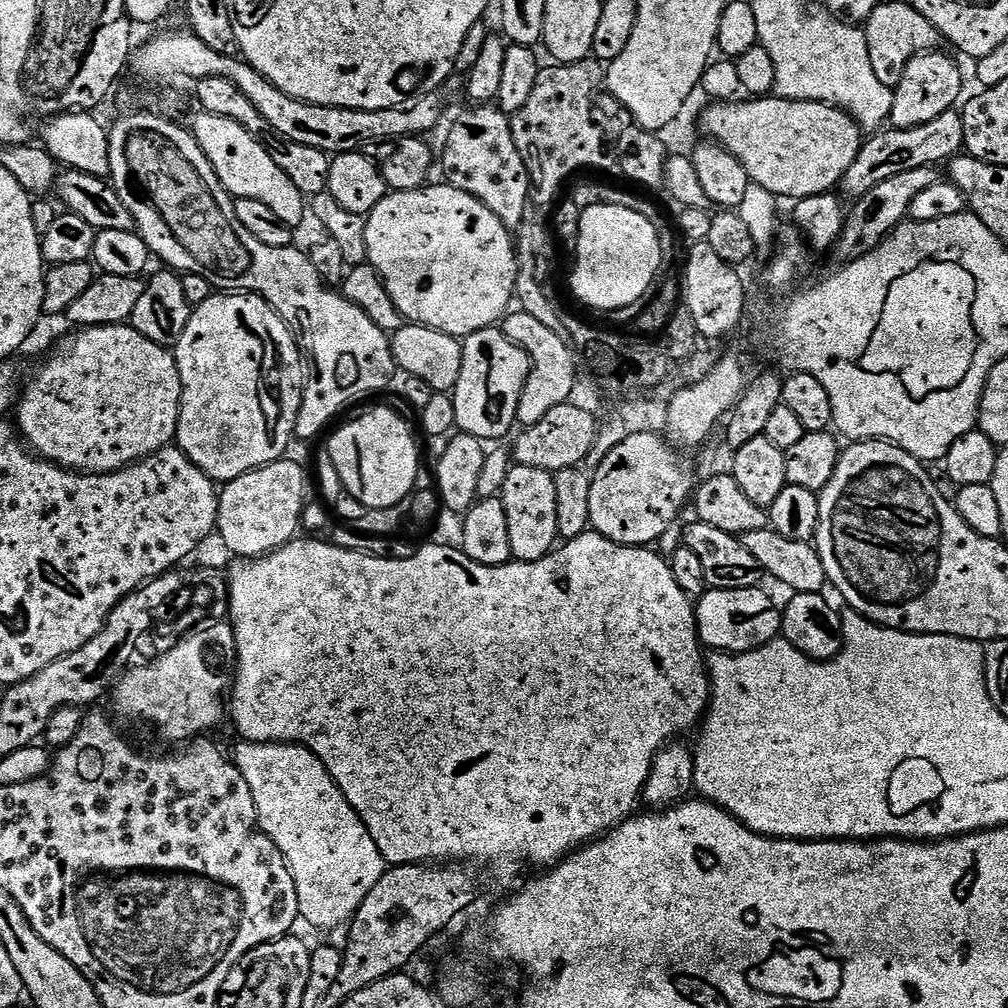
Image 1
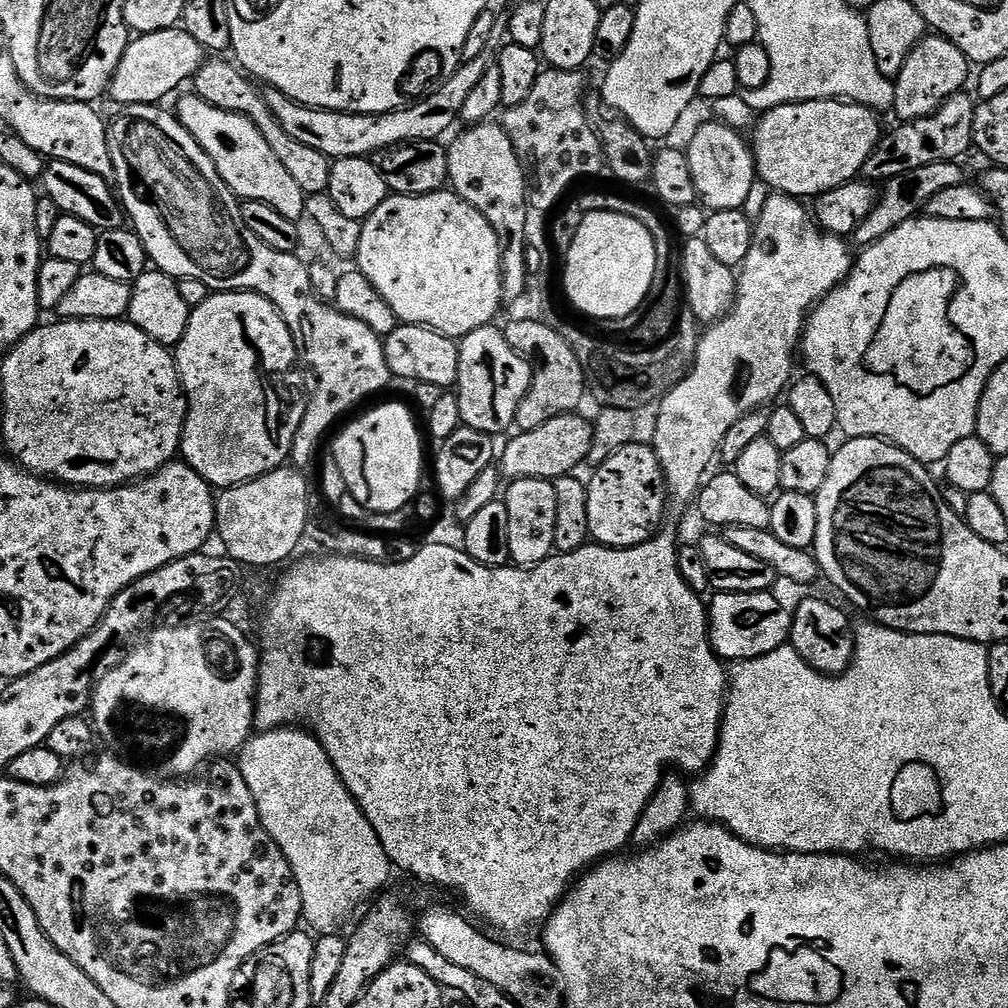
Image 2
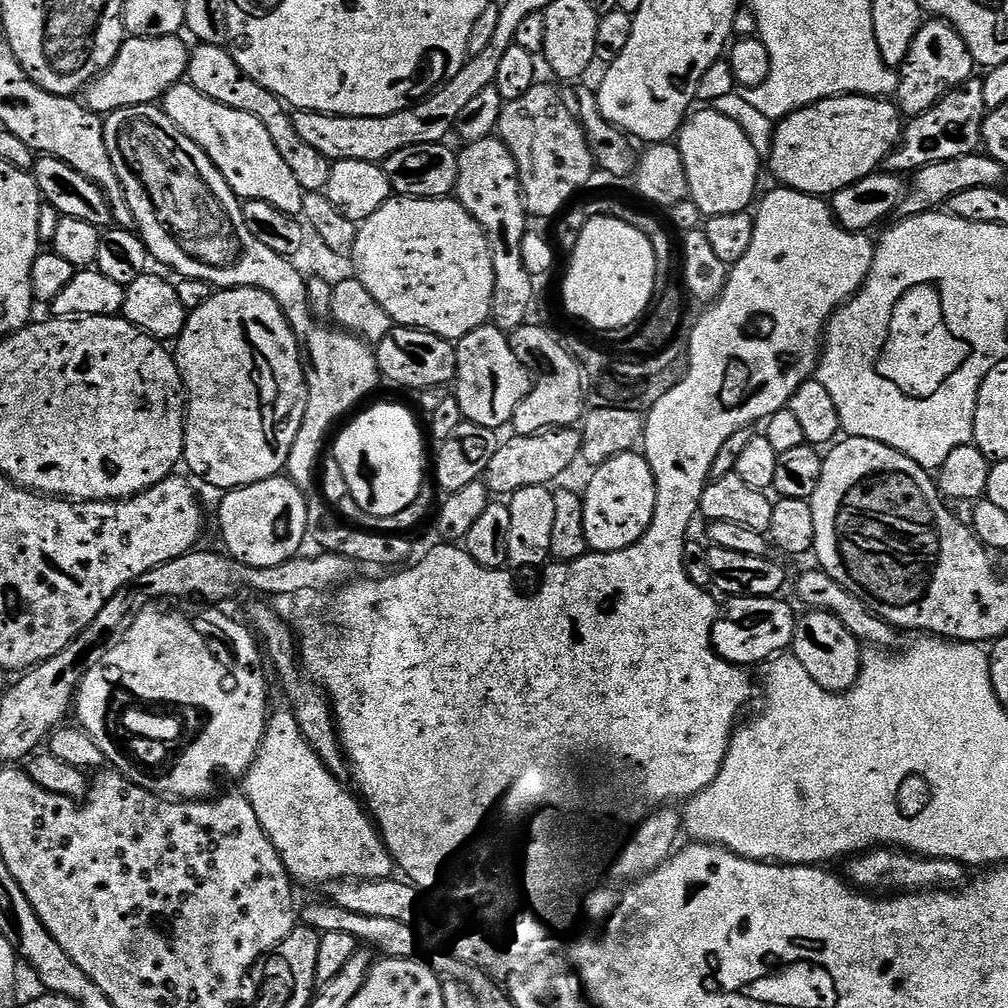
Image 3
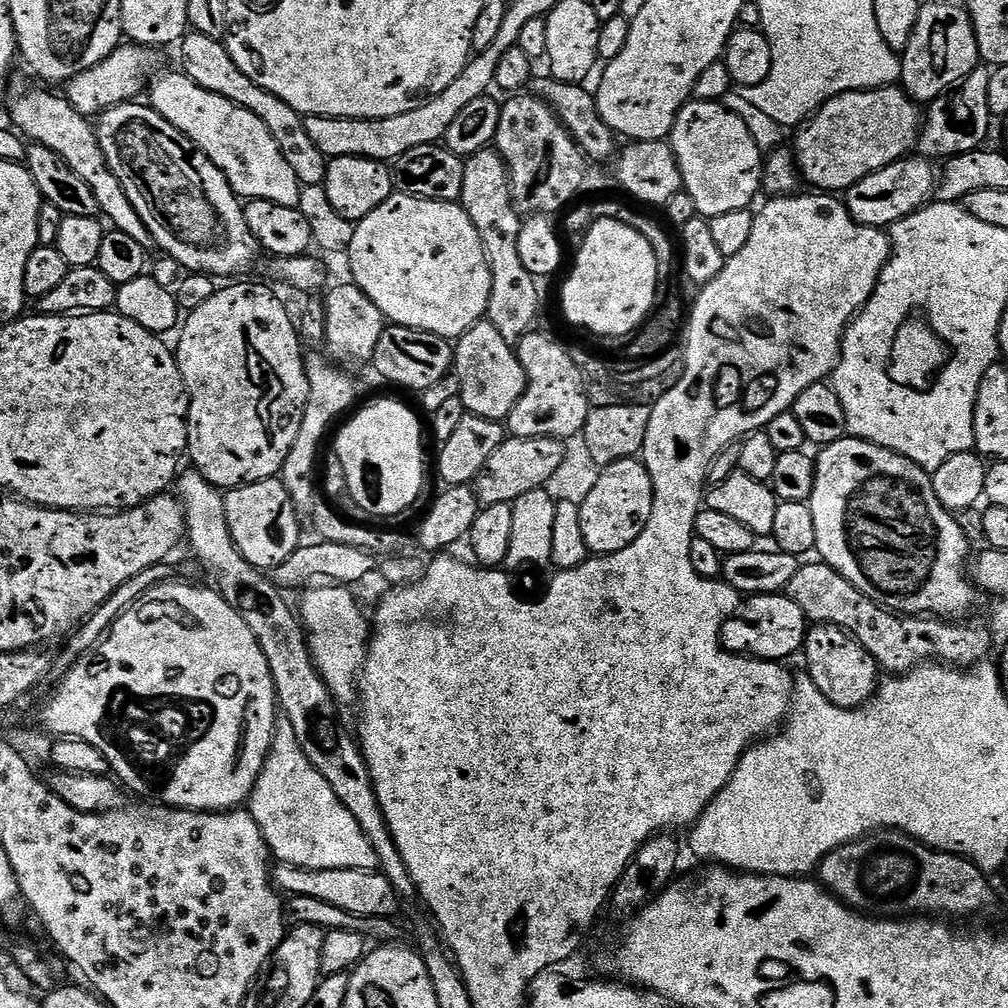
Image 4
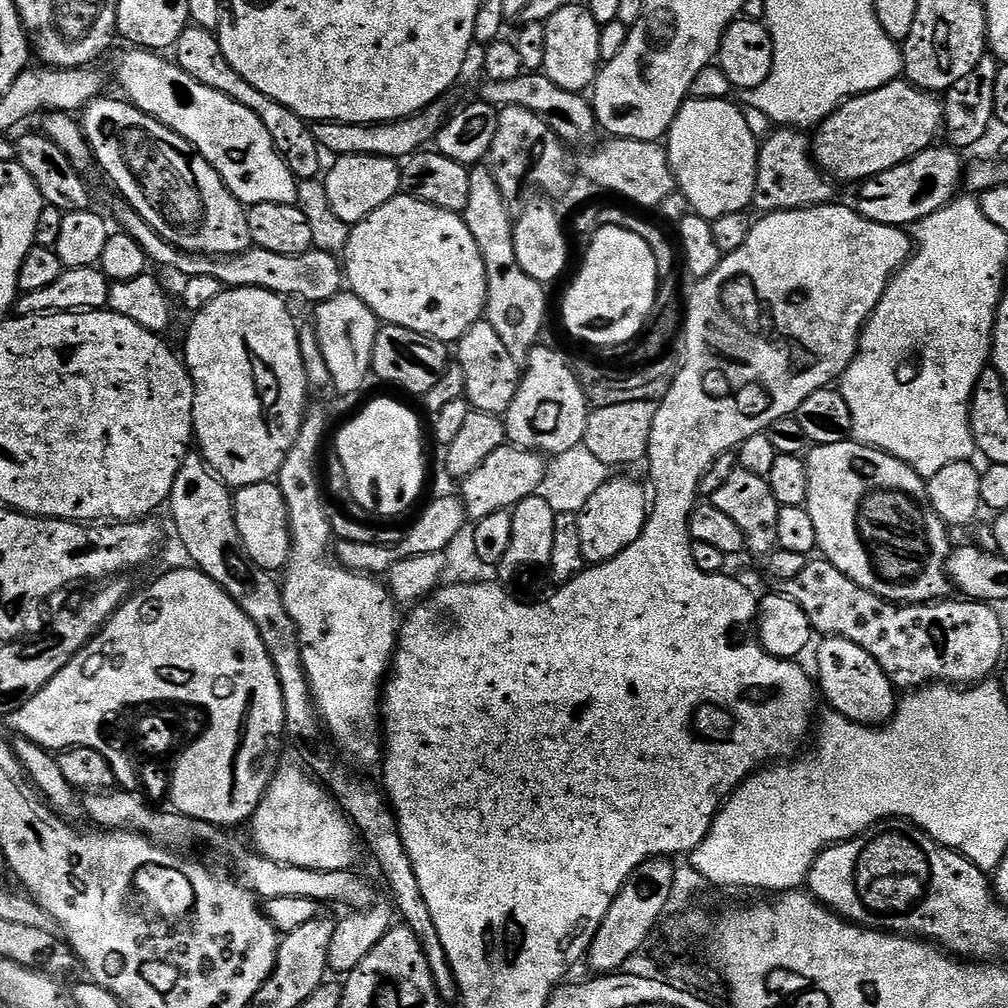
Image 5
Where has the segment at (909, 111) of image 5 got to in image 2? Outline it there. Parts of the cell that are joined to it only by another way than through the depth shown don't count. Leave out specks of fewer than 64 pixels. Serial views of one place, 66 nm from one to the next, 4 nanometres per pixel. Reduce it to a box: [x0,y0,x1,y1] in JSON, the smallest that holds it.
[750,100,882,198]

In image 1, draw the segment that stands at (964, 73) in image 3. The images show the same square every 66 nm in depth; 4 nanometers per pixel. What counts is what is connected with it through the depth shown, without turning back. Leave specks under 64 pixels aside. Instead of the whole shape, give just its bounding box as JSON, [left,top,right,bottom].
[892,50,964,128]

